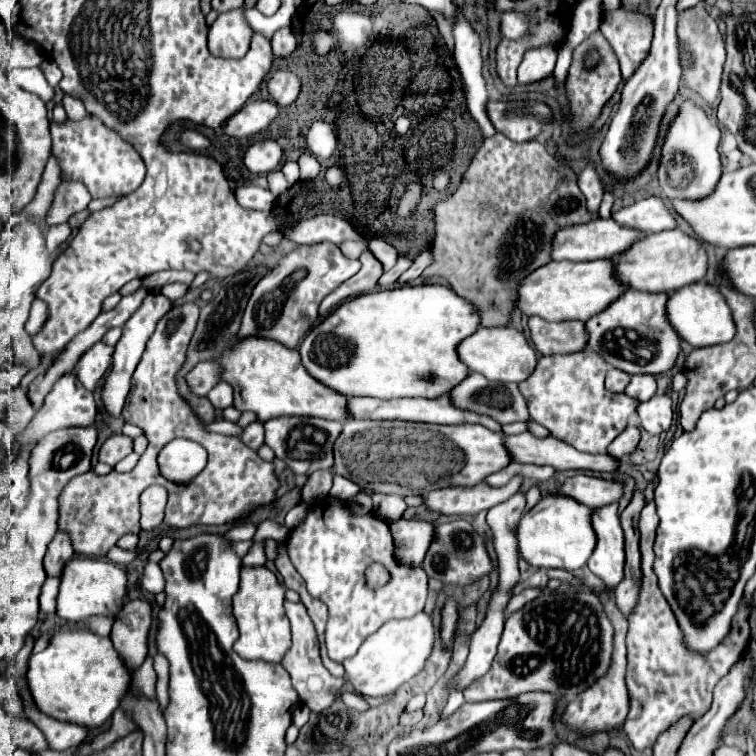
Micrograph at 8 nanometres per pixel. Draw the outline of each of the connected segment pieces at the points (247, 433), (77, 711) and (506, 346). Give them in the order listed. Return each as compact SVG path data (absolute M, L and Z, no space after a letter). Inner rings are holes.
M258 422L250 424L244 428L244 434L242 434L242 442L252 450L257 451L260 446L264 444L264 427Z
M64 628L56 632L40 654L30 656L26 678L32 698L44 714L86 728L100 728L114 714L118 698L122 698L130 686L130 670L114 650L110 638L84 628Z
M498 326L498 328L478 328L470 338L458 344L458 356L468 366L470 372L478 372L494 382L522 382L534 374L534 364L538 362L536 350L528 344L524 332Z

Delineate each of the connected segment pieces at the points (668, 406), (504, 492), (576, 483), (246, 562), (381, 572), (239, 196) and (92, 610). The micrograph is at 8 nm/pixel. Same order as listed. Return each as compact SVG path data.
M654 396L638 406L638 416L640 416L640 426L646 432L650 434L668 432L674 418L672 400L668 396Z
M512 478L502 488L492 488L486 482L474 486L474 488L442 488L432 490L424 496L424 506L432 512L444 514L444 516L466 516L466 514L478 514L480 510L490 510L492 506L508 500L518 492L522 484L522 478Z
M578 474L578 476L568 478L558 488L558 494L572 496L590 508L600 508L600 506L618 502L624 494L624 484L616 480L604 480L604 478L592 478L586 474Z
M256 542L256 544L252 544L252 548L248 550L248 554L242 558L242 568L246 568L246 566L262 566L264 562L266 562L264 546L262 546L262 542Z
M372 564L366 570L366 576L368 576L368 586L374 586L374 588L388 582L388 574L386 574L386 570L380 564Z
M240 186L234 190L234 194L238 204L250 210L270 210L276 200L270 190L264 190L258 186Z
M76 556L66 564L60 580L62 584L56 614L66 622L82 622L92 616L118 616L122 612L122 606L128 602L126 572L110 560Z

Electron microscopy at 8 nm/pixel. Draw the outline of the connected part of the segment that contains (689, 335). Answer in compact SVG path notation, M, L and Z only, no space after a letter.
M696 282L670 294L666 312L680 338L696 348L724 344L734 338L734 320L730 318L730 308L726 306L722 294L718 294L718 286L712 286L708 282Z

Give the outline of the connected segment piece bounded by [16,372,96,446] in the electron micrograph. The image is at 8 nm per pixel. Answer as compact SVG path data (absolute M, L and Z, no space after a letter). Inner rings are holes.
M68 372L64 374L56 384L54 388L50 390L50 394L46 396L44 404L40 406L40 410L36 412L36 416L32 418L32 422L26 426L24 432L20 432L16 436L16 442L22 446L22 444L38 444L46 434L54 432L54 430L62 430L62 428L74 428L74 426L92 426L96 420L96 402L94 402L94 396L90 390L86 390L80 380Z

